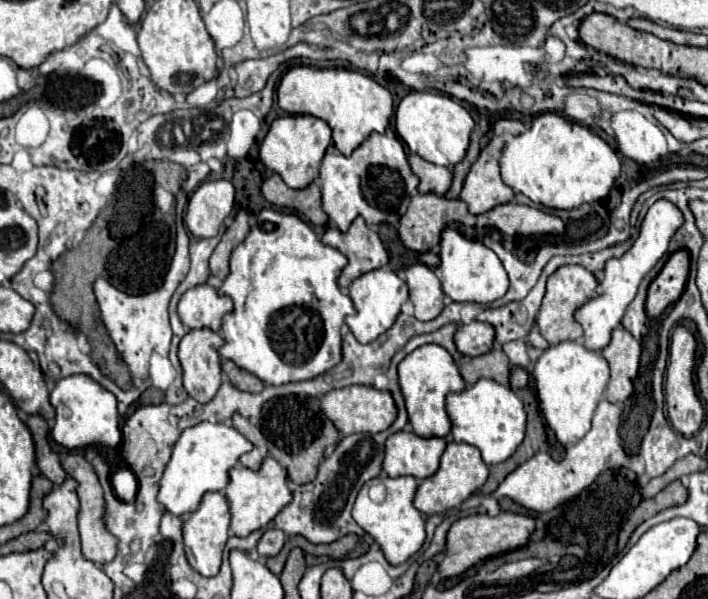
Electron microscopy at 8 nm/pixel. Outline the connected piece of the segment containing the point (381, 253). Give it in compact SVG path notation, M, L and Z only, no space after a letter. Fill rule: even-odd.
M357 217L347 233L341 233L339 229L327 229L321 237L321 241L329 247L335 247L341 251L349 263L341 271L339 287L343 293L347 293L349 283L359 277L361 273L379 269L387 265L389 255L373 227L369 227L361 217Z

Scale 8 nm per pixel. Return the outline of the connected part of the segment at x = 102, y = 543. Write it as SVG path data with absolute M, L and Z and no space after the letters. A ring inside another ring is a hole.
M81 451L63 453L61 463L65 465L65 471L79 483L79 487L77 487L77 495L79 495L79 501L81 501L79 533L81 533L81 545L83 545L85 559L89 559L93 563L101 563L101 565L113 561L113 557L117 555L117 537L107 529L105 519L103 519L103 515L105 515L105 499L103 499L103 489L101 489L97 471L93 469L93 465L85 459L85 455Z

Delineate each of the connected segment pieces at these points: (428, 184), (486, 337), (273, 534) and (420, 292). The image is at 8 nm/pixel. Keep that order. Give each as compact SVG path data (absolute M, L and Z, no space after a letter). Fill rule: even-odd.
M415 153L409 155L409 165L413 175L419 177L419 193L437 193L445 195L451 185L451 171L439 165L433 165Z
M473 321L469 325L461 325L457 329L457 337L455 337L455 345L457 345L459 353L469 355L469 357L489 353L493 349L493 341L495 341L495 329L483 321Z
M269 529L263 533L263 537L259 541L259 547L257 547L259 557L263 557L263 559L275 557L283 549L283 545L285 545L285 533L281 533L277 529Z
M417 263L405 271L405 283L409 290L409 299L415 305L415 319L435 319L443 309L443 291L437 275L427 265Z

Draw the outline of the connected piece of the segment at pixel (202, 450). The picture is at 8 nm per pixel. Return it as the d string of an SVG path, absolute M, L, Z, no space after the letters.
M203 421L195 427L185 429L173 447L171 461L167 463L165 475L159 483L157 501L173 515L193 513L199 507L205 493L223 491L227 487L229 471L249 449L253 449L253 445L235 427L227 423Z

